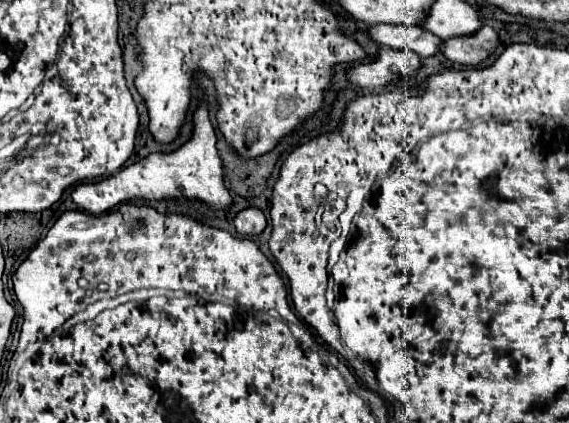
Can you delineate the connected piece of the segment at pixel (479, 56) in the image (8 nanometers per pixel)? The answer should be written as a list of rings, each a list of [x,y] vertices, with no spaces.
[[[482,25],[472,35],[462,35],[462,37],[452,37],[442,41],[440,53],[454,63],[478,65],[496,49],[496,45],[498,45],[496,31],[488,25]]]

